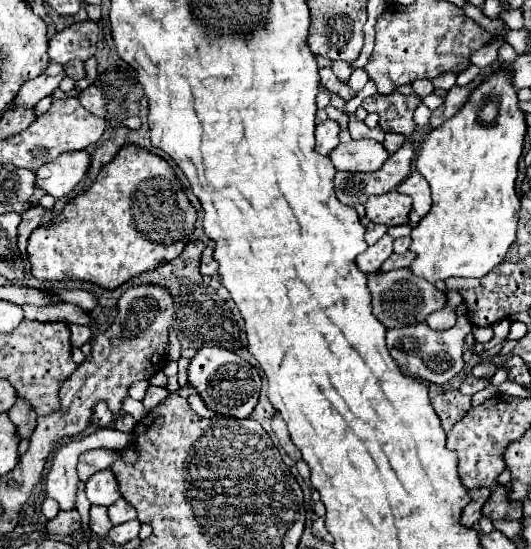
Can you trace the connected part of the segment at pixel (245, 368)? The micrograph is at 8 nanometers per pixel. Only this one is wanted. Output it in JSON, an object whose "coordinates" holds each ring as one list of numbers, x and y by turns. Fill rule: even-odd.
{"coordinates":[[202,347,192,357,188,367,188,383,198,391,198,395,202,397,202,401,210,411,224,417,236,417,236,419,250,417,260,395,258,371,248,361,222,347]]}

